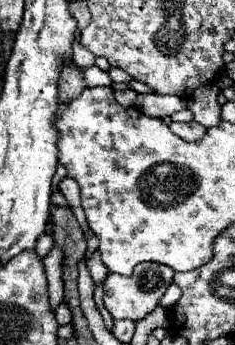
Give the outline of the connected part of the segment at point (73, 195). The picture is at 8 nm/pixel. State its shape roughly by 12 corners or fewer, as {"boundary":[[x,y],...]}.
{"boundary":[[70,177],[62,179],[58,189],[68,199],[84,233],[86,225],[84,209],[80,203],[78,183]]}

